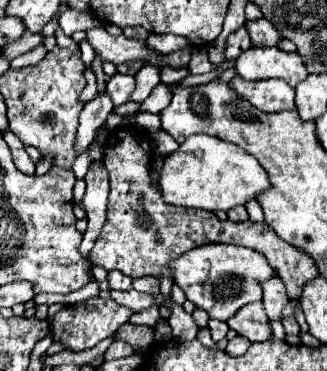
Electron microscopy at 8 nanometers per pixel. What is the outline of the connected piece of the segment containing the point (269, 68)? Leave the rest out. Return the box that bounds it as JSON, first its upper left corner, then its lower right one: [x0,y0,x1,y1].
[235,46,307,86]

